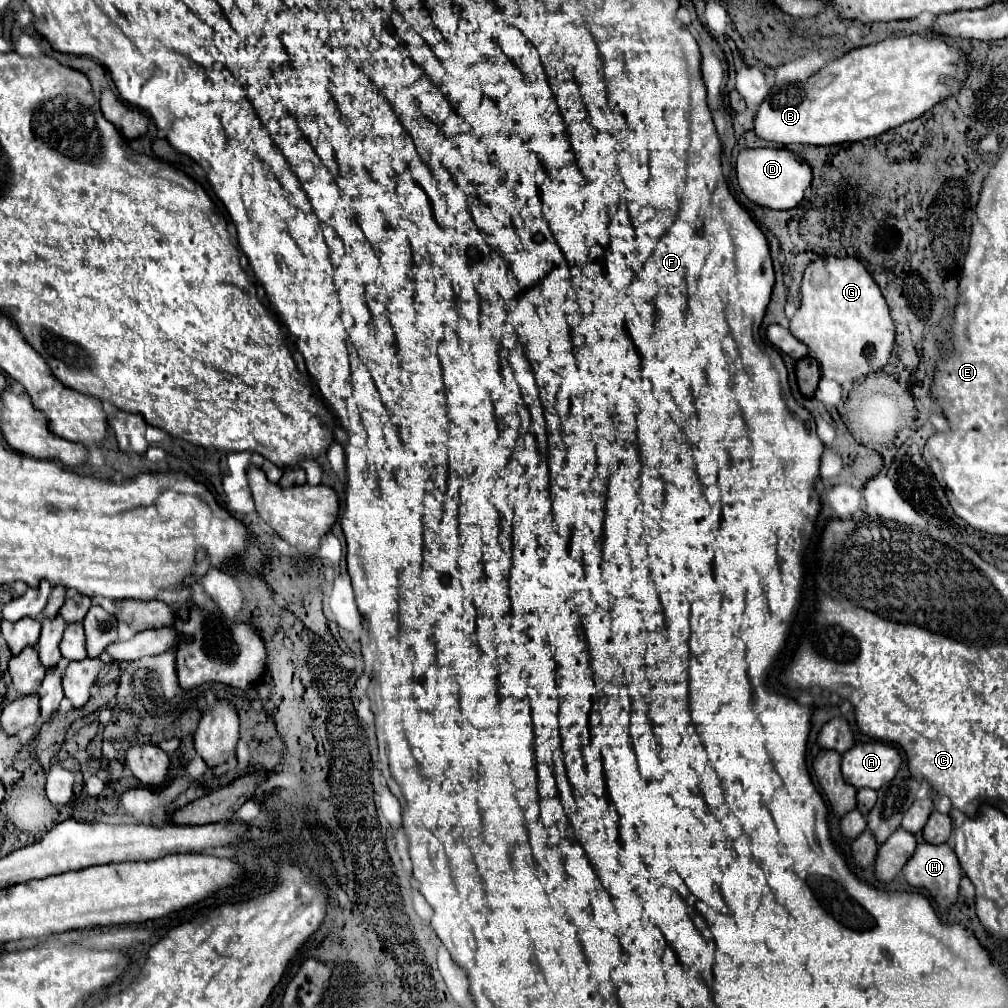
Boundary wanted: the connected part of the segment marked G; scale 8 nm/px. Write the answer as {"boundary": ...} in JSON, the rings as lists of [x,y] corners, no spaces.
{"boundary":[[[835,256],[819,258],[807,266],[801,284],[801,306],[791,318],[789,330],[815,352],[823,378],[839,384],[883,368],[895,340],[887,302],[871,274],[859,260]]]}

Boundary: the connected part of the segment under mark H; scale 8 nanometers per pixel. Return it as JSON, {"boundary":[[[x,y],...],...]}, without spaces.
{"boundary":[[[921,842],[915,850],[915,854],[911,856],[911,860],[907,862],[907,866],[903,868],[905,880],[915,886],[915,888],[927,888],[931,892],[931,896],[937,900],[941,910],[947,910],[955,900],[957,900],[957,892],[959,892],[959,880],[961,880],[961,864],[953,852],[953,848],[949,844],[927,844]]]}

